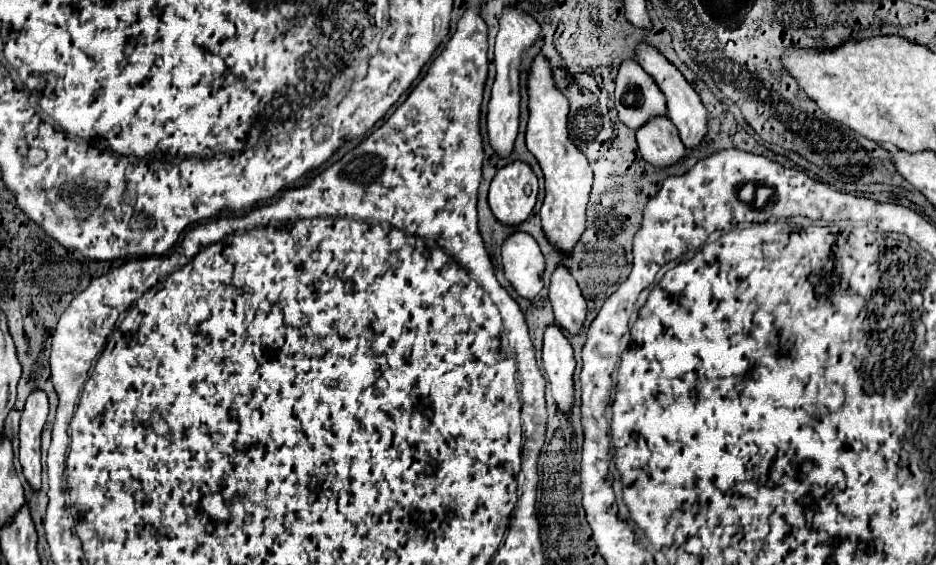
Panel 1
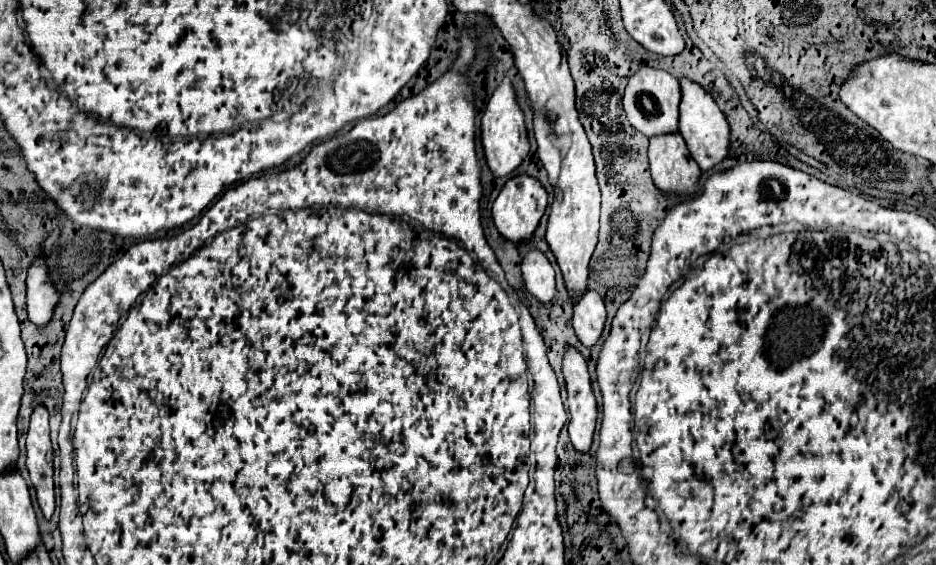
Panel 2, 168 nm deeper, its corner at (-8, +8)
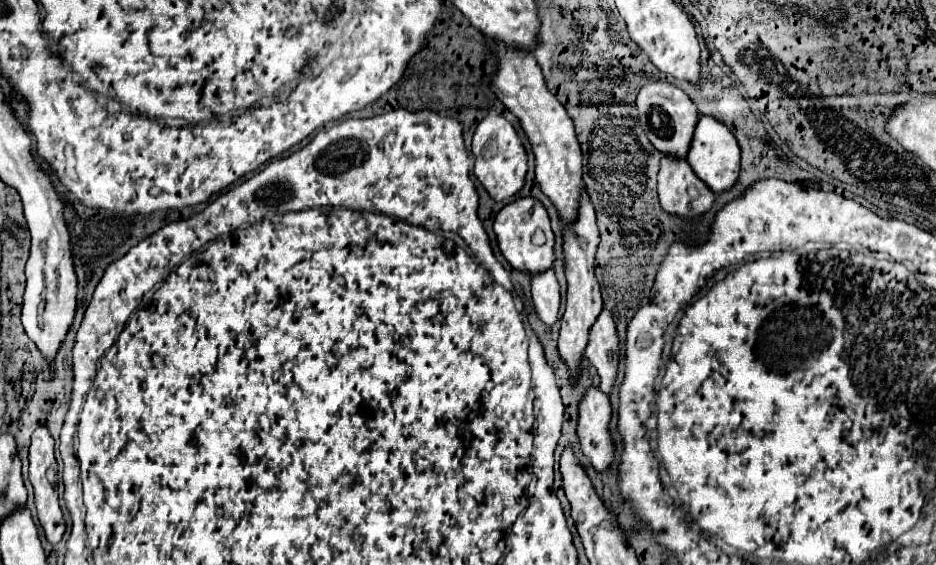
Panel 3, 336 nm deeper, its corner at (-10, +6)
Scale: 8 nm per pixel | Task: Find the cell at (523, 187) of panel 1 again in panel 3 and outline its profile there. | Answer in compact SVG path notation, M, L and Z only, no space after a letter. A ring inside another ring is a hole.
M525 196L525 198L517 198L517 200L509 202L507 206L503 206L499 210L499 214L495 216L493 228L495 228L495 234L497 234L499 248L501 248L503 256L507 258L507 262L515 270L537 274L537 272L543 272L543 270L553 266L553 260L555 260L555 256L553 256L555 238L553 238L553 232L551 232L547 210L537 198ZM537 230L541 230L545 234L545 244L535 244L533 242L533 236L535 236Z

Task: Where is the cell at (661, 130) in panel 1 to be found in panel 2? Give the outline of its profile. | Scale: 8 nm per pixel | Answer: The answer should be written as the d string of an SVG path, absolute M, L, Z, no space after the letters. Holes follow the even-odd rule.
M681 134L651 138L649 164L655 188L665 196L691 196L699 192L701 170L689 156Z

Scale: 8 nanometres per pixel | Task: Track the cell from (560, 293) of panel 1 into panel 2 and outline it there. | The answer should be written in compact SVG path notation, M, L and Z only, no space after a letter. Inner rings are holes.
M595 290L585 292L585 296L581 296L581 302L573 306L573 328L581 344L587 348L595 346L605 328L605 322L607 310L603 298Z

